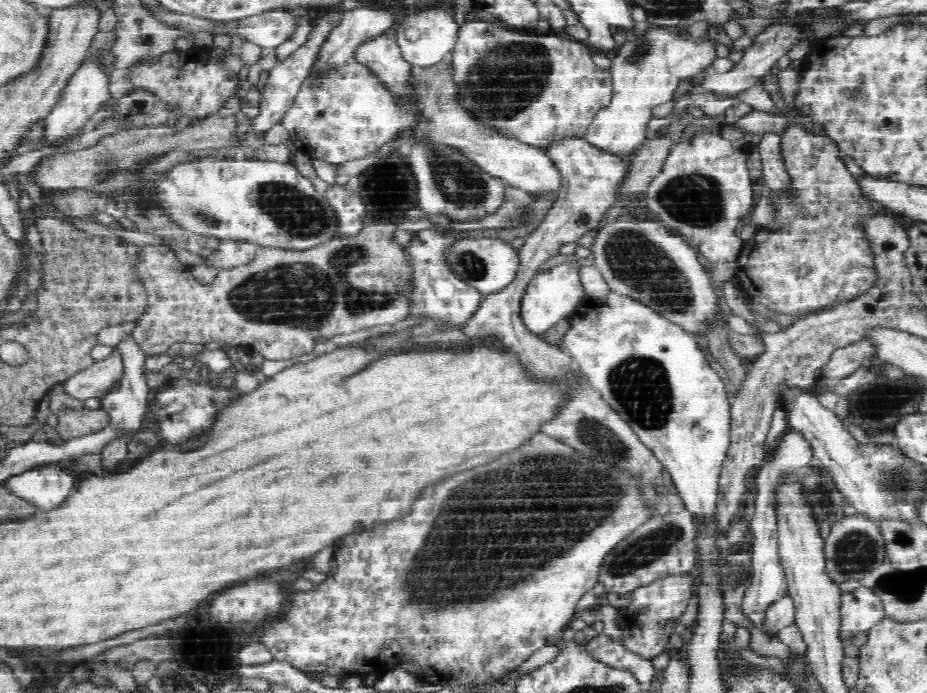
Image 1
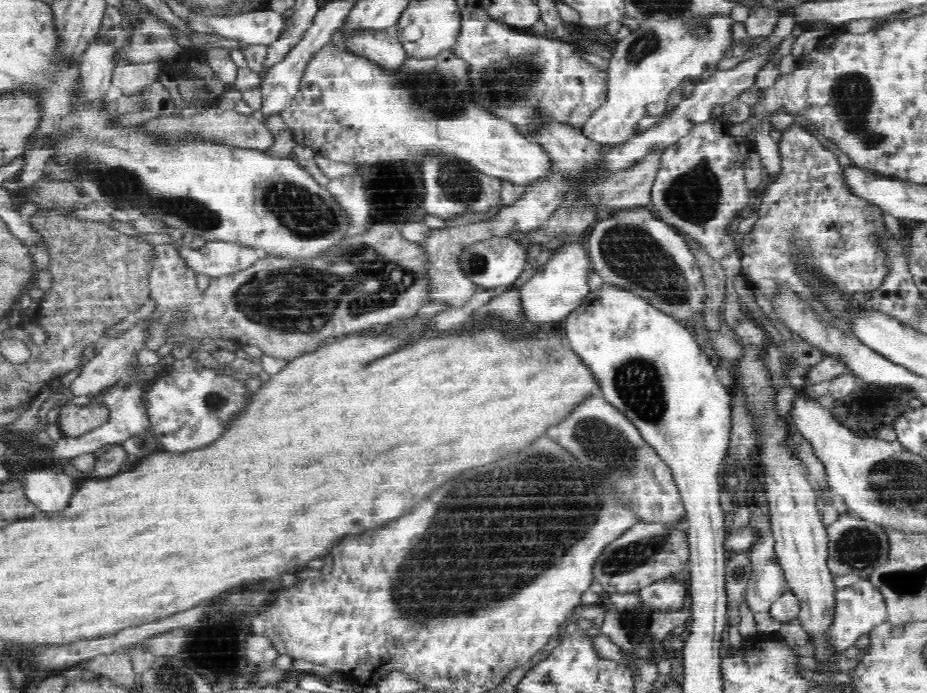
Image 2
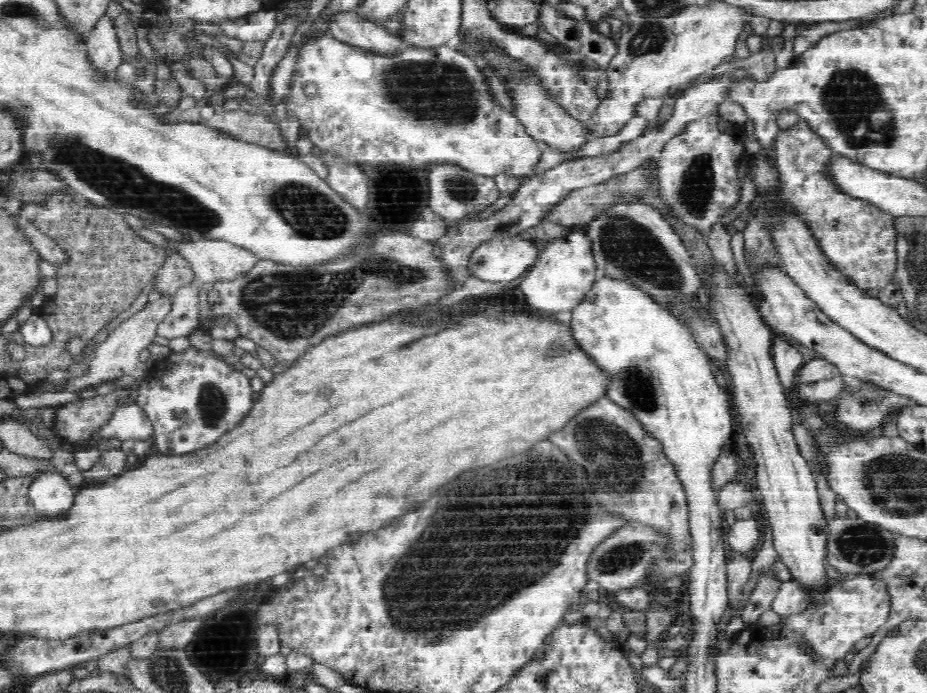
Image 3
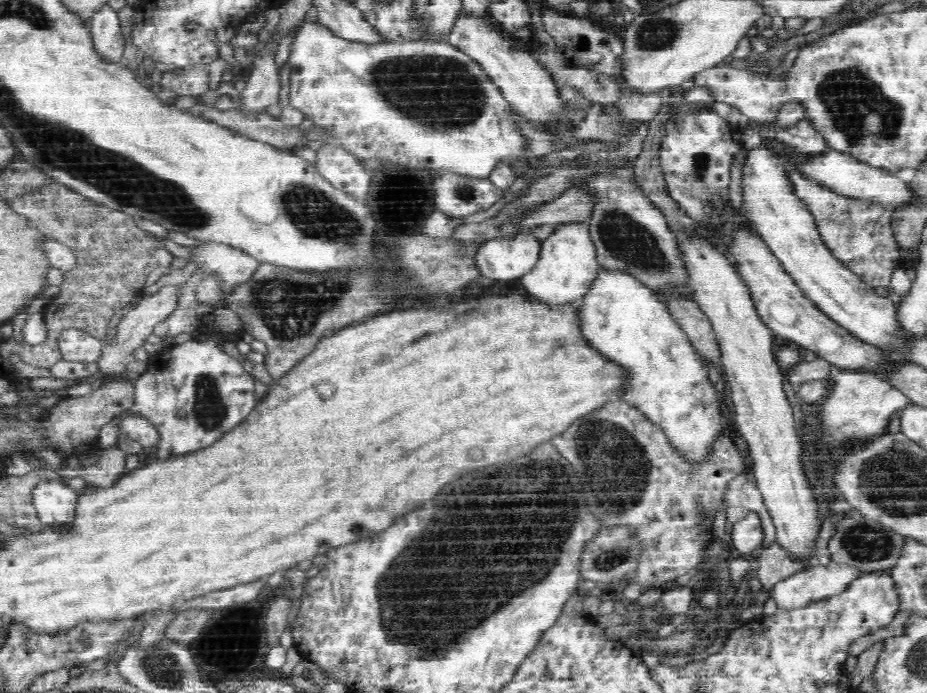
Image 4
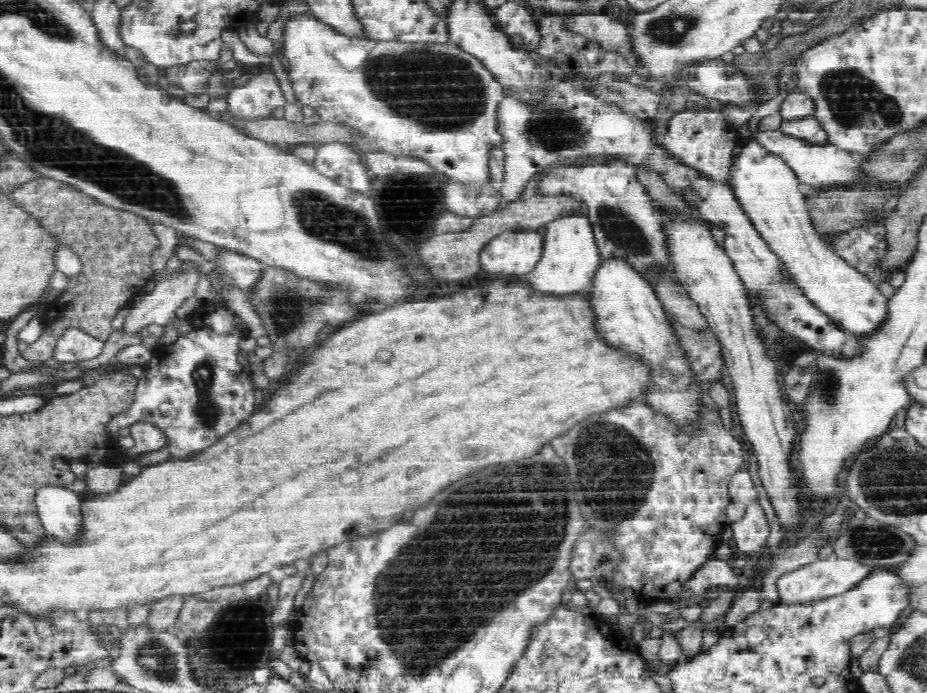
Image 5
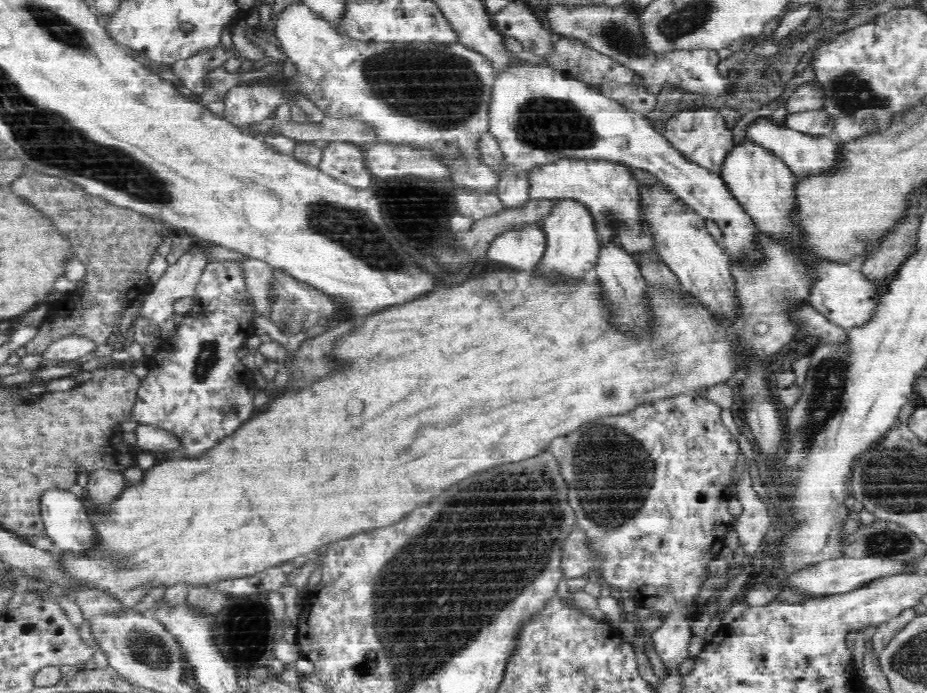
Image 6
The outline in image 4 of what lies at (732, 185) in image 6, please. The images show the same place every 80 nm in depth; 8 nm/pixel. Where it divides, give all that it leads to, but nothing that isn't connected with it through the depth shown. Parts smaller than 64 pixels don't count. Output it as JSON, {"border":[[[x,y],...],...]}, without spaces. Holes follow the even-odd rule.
{"border":[[[760,145],[751,150],[743,150],[742,164],[742,205],[746,218],[751,222],[755,231],[764,239],[770,250],[776,255],[785,271],[796,281],[800,290],[836,324],[849,330],[860,340],[870,344],[890,344],[900,340],[900,329],[896,325],[896,306],[888,297],[879,296],[875,287],[868,284],[859,274],[850,270],[824,244],[813,212],[808,208],[803,198],[796,194],[796,183],[791,179],[791,170],[776,152]]]}

